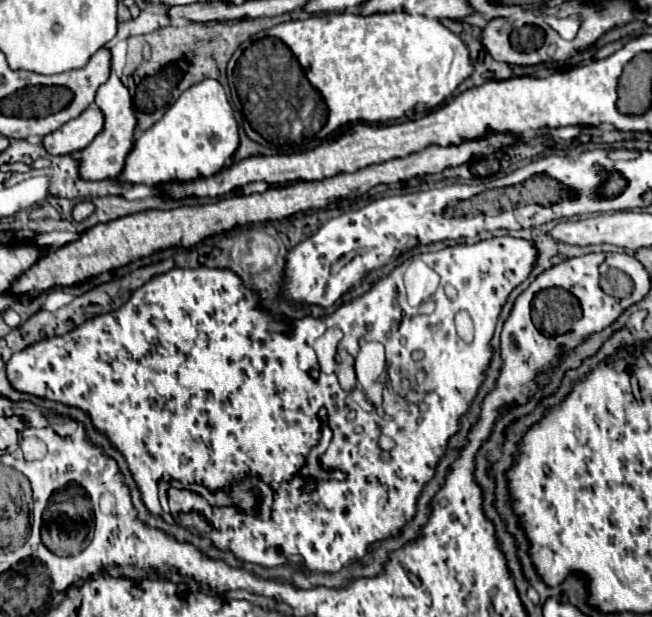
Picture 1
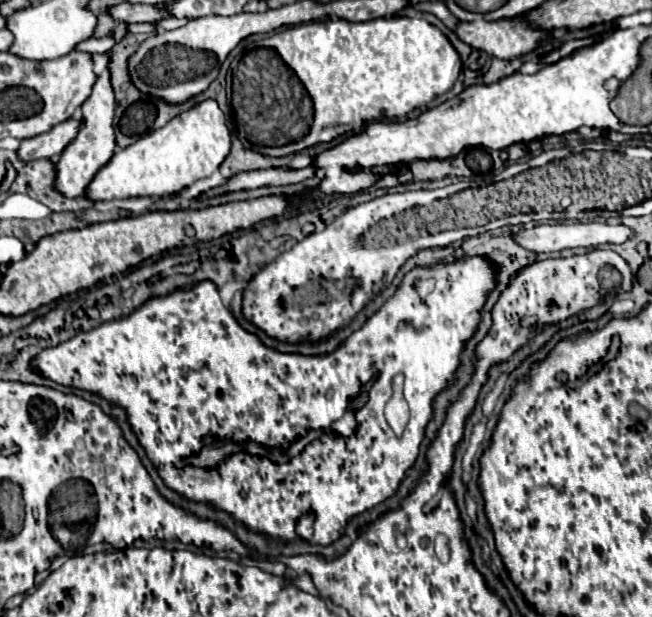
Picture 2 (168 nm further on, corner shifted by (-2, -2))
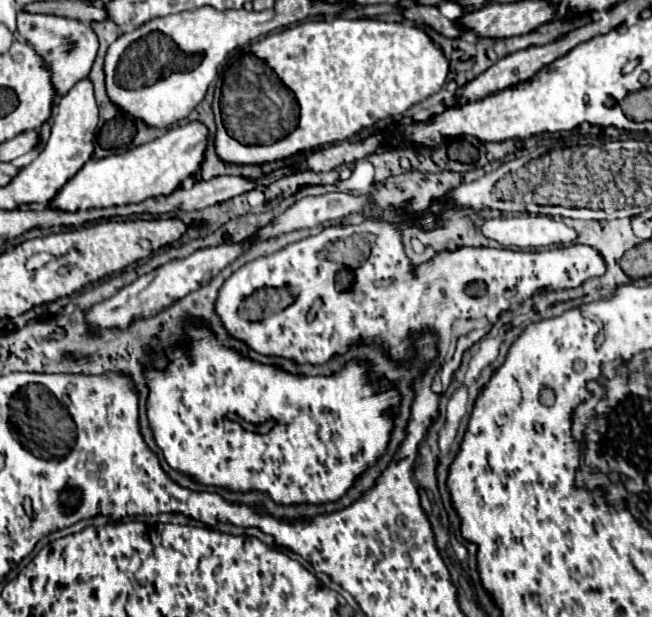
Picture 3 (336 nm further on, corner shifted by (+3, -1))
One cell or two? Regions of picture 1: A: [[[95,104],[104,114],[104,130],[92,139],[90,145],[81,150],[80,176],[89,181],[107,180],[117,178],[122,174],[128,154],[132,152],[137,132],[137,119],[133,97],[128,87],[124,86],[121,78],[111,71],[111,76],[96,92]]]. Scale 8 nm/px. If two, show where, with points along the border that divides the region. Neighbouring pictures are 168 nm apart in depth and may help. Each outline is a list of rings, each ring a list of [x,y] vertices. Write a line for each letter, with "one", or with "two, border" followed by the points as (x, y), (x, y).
A: one

